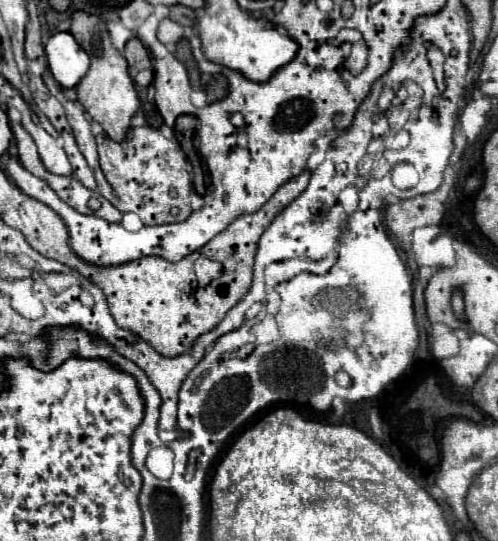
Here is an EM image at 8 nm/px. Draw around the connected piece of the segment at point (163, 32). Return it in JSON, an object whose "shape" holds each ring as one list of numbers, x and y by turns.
{"shape":[[162,19,160,25,158,25,158,39,164,43,164,45,172,45,172,43,178,43,182,39,182,25,174,23,172,19]]}

